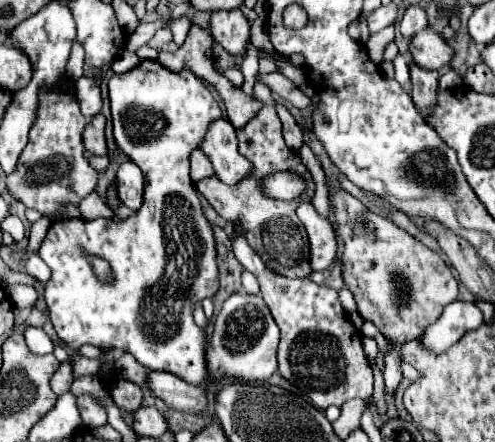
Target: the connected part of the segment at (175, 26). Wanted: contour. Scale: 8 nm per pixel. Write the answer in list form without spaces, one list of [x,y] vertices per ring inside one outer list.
[[[180,17],[175,20],[168,20],[167,23],[173,33],[173,41],[177,45],[182,45],[191,26],[190,20],[186,17]]]

